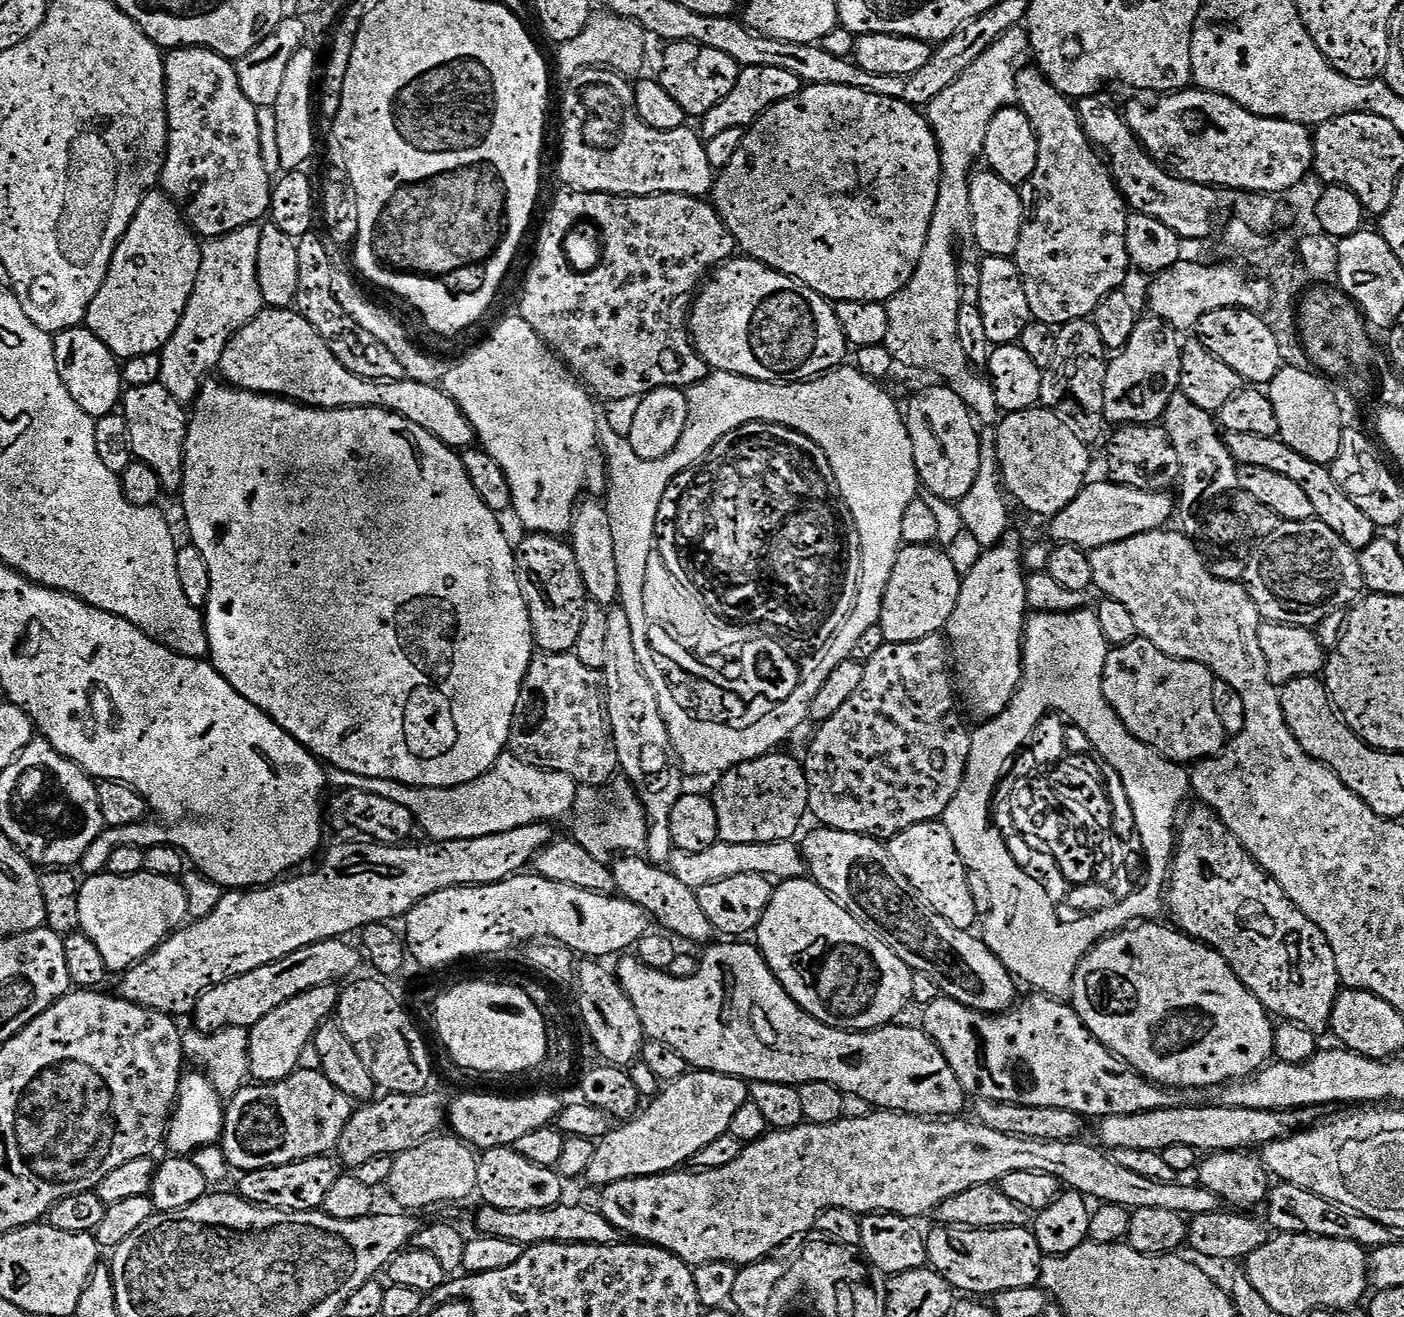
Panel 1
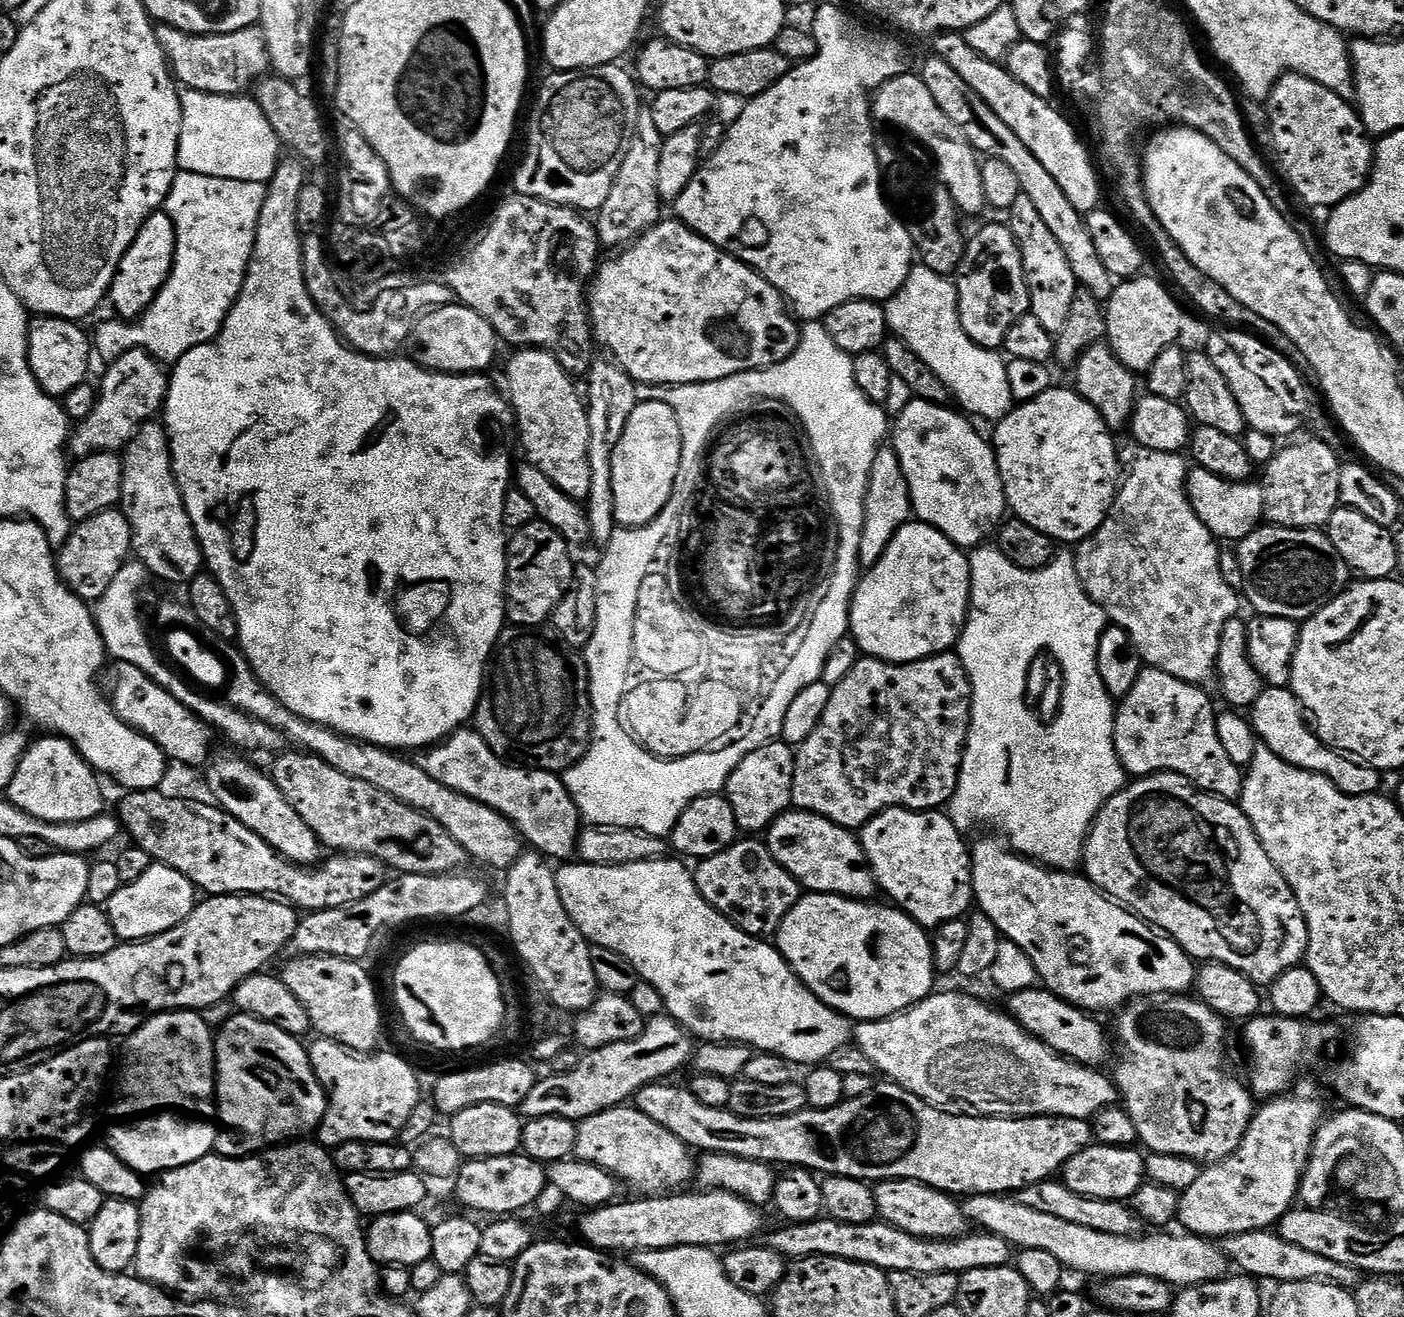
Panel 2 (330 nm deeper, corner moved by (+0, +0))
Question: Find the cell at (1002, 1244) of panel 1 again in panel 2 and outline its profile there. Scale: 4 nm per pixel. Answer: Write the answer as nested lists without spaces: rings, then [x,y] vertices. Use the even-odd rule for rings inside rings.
[[[882,1180],[875,1185],[875,1190],[880,1207],[879,1219],[883,1223],[906,1230],[906,1234],[914,1234],[927,1240],[954,1240],[969,1231],[968,1214],[955,1195],[939,1192],[917,1180]]]

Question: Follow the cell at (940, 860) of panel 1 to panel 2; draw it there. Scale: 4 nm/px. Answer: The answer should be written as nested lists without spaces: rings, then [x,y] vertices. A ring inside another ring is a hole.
[[[888,808],[859,829],[858,839],[876,875],[879,891],[885,892],[889,896],[887,899],[920,923],[921,928],[934,930],[946,922],[961,919],[973,907],[972,853],[969,845],[964,845],[965,837],[943,811],[913,812],[910,808]]]

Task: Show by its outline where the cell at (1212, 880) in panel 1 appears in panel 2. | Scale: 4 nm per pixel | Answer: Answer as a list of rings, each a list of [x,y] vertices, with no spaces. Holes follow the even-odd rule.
[[[1158,772],[1154,776],[1133,779],[1118,795],[1111,796],[1104,803],[1101,812],[1096,815],[1096,820],[1088,831],[1088,839],[1084,841],[1082,872],[1105,896],[1135,912],[1145,924],[1151,924],[1163,935],[1176,940],[1178,946],[1182,946],[1182,950],[1187,956],[1192,957],[1193,961],[1225,964],[1246,974],[1246,978],[1250,978],[1258,986],[1272,985],[1283,972],[1297,967],[1307,957],[1308,927],[1306,918],[1298,906],[1298,898],[1294,890],[1290,890],[1286,878],[1282,878],[1278,866],[1270,862],[1270,854],[1266,854],[1254,826],[1250,826],[1239,803],[1204,792],[1190,783],[1185,776],[1178,776],[1171,772]]]

